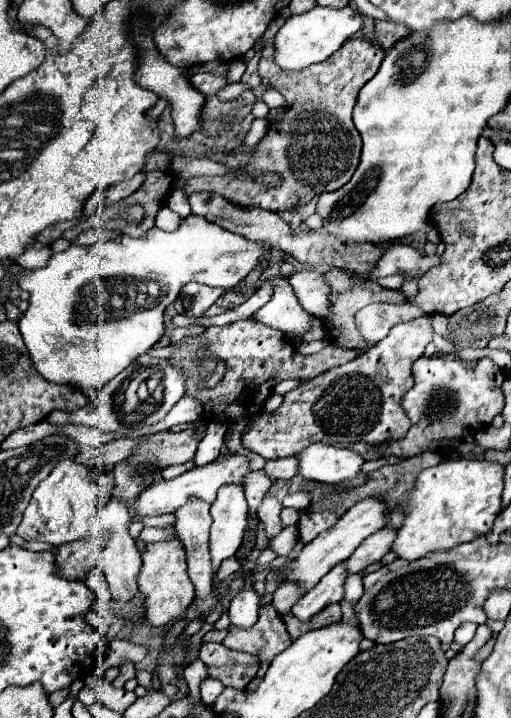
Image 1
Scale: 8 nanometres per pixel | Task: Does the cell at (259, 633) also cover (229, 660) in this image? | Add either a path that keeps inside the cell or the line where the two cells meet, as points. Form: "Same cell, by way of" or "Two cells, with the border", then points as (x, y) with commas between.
Two cells, with the border (222, 643), (226, 648), (250, 653), (260, 659), (259, 671), (257, 671), (255, 678), (247, 685), (246, 690)

